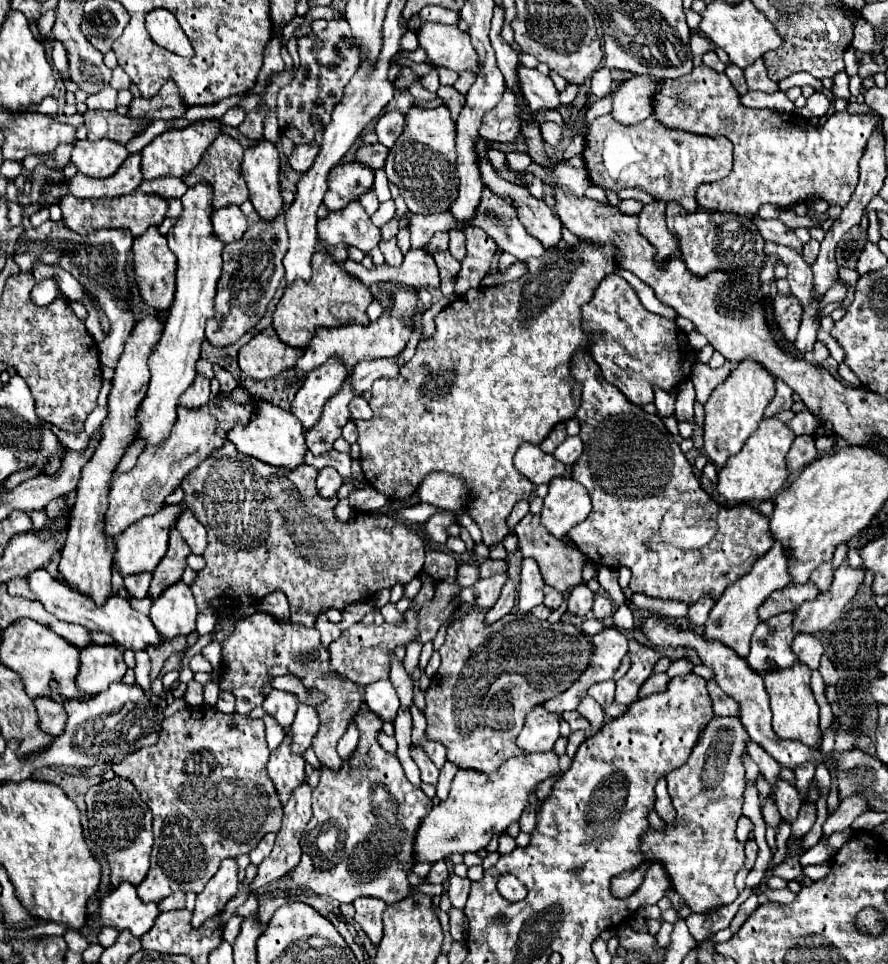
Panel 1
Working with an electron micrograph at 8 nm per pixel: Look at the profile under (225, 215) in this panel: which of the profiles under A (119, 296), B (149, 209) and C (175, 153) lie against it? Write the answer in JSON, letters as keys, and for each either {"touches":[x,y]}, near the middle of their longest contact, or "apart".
{"A":"apart","B":"apart","C":"apart"}

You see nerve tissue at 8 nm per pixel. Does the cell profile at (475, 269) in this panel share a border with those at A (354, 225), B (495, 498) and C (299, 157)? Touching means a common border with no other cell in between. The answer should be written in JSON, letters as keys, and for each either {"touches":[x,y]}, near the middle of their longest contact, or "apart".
{"A":"apart","B":{"touches":[468,290]},"C":"apart"}

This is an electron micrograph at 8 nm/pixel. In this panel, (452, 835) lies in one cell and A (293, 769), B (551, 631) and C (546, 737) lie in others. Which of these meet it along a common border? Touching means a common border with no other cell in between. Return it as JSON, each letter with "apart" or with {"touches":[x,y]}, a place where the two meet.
{"A":"apart","B":{"touches":[493,771]},"C":{"touches":[539,751]}}

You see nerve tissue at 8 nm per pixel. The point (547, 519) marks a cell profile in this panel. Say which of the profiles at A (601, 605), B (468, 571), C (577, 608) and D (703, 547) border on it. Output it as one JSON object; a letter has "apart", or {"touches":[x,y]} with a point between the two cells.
{"A":"apart","B":"apart","C":"apart","D":{"touches":[590,501]}}

